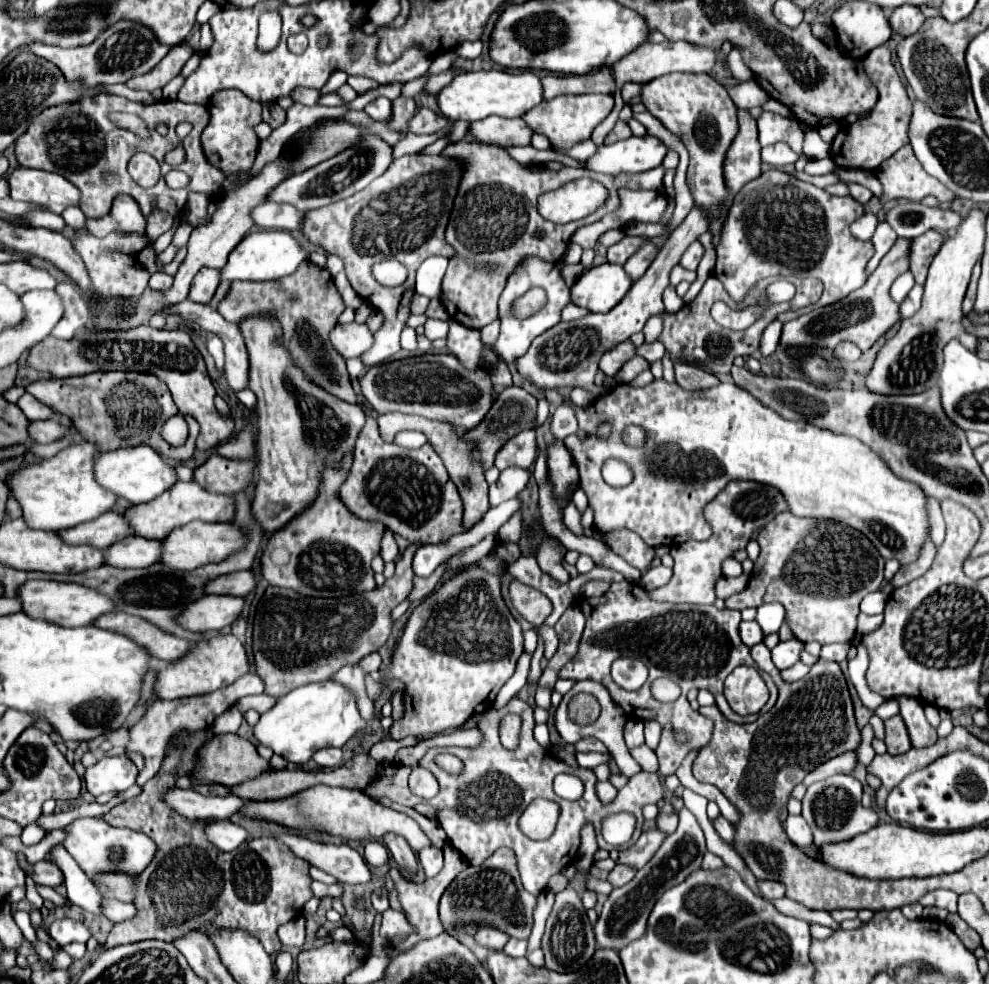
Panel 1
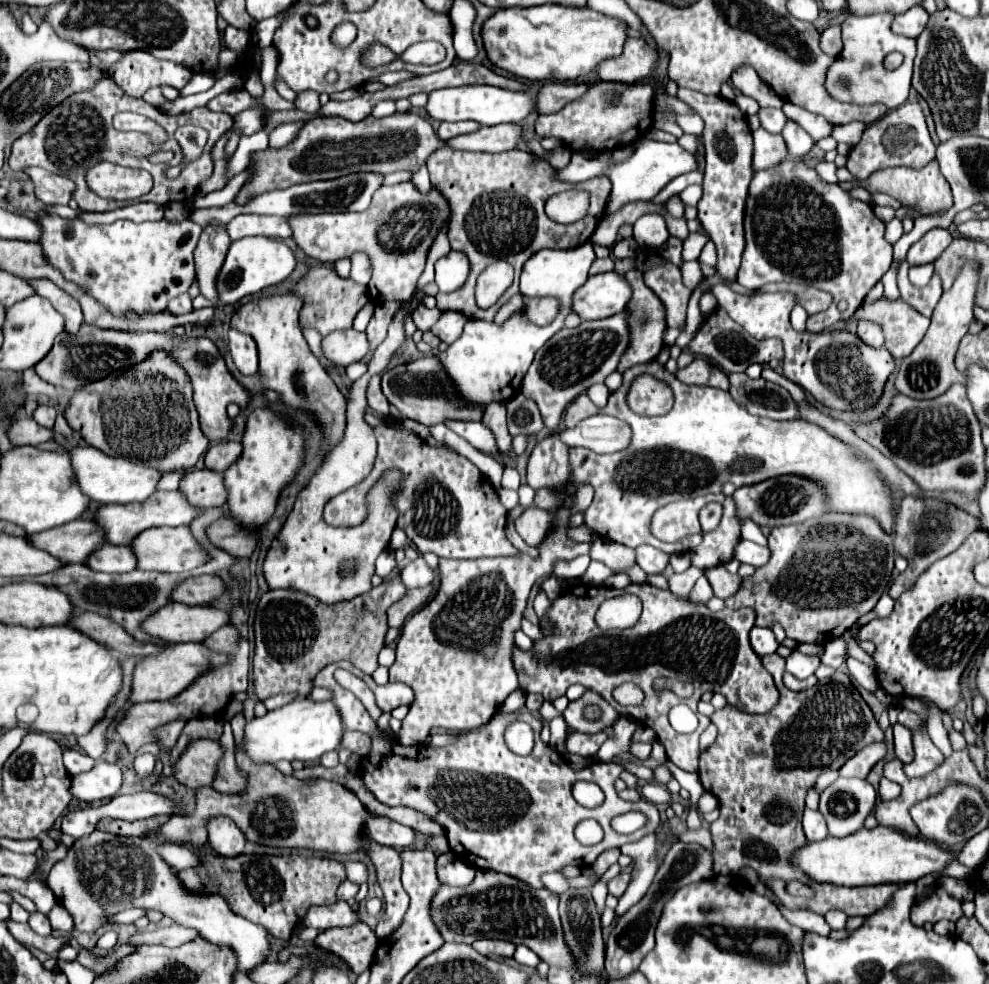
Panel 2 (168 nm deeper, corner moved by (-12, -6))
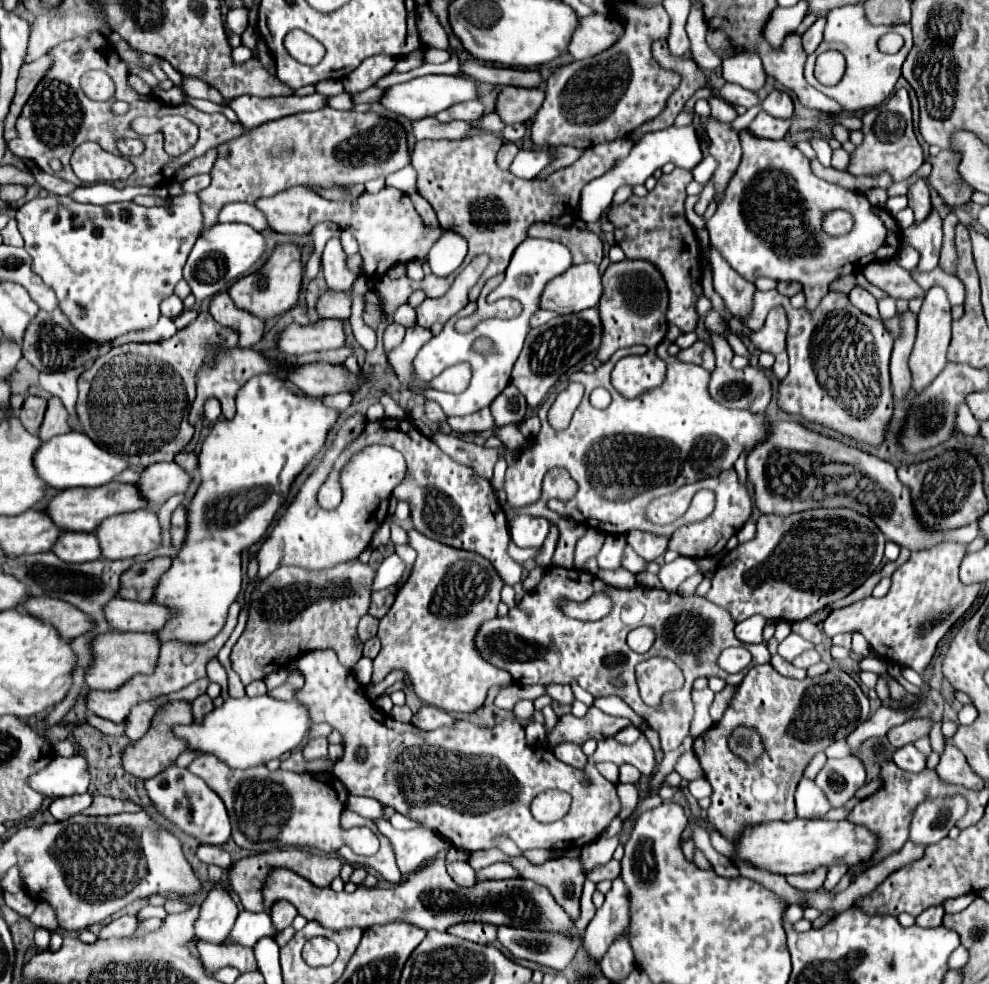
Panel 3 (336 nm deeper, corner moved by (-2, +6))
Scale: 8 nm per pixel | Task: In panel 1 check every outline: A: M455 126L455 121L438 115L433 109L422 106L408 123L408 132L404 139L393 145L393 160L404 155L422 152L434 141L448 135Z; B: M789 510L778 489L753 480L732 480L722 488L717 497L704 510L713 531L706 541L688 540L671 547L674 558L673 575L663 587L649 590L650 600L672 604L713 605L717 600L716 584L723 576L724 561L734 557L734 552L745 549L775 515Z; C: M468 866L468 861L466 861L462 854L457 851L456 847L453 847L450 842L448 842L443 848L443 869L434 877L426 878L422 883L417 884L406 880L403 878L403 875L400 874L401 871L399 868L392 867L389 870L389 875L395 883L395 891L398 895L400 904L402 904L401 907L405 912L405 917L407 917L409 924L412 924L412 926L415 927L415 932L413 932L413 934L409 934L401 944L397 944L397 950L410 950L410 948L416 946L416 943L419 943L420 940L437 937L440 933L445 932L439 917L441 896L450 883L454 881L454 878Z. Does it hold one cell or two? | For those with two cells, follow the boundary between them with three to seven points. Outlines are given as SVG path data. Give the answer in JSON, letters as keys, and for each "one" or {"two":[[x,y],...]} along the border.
{"A":{"two":[[449,120],[442,128],[433,133],[415,134],[408,131]]},"B":"one","C":"one"}

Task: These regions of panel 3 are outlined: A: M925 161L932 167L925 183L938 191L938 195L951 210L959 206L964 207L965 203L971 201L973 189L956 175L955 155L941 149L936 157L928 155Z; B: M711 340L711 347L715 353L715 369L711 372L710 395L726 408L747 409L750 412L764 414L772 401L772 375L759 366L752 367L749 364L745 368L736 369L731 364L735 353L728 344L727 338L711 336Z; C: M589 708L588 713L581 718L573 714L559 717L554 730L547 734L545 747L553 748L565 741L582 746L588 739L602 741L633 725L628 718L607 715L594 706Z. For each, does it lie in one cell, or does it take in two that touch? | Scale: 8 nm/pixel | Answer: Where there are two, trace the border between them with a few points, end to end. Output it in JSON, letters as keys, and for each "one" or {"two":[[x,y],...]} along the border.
{"A":"one","B":"one","C":"one"}

